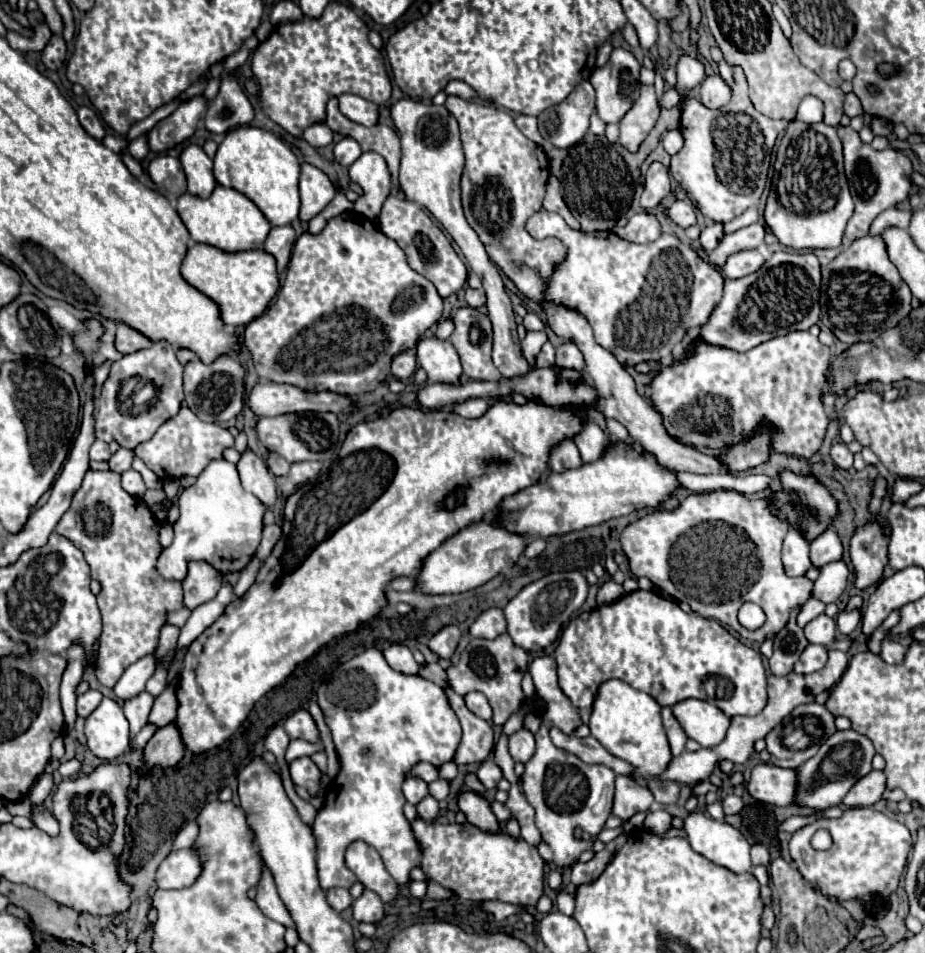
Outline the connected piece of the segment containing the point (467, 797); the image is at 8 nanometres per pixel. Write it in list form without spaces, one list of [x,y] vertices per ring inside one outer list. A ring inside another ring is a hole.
[[[466,790],[458,798],[458,806],[466,814],[466,818],[472,826],[478,826],[480,830],[486,830],[486,832],[500,830],[500,824],[498,824],[494,812],[490,810],[490,804],[484,800],[484,796]]]

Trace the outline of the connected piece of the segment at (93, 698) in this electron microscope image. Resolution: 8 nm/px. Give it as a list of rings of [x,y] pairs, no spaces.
[[[88,690],[86,694],[80,694],[78,696],[78,704],[76,704],[78,716],[86,718],[100,704],[100,700],[102,700],[102,692],[100,690]]]

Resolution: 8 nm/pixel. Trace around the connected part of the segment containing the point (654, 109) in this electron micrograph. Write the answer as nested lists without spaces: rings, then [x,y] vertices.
[[[642,86],[640,96],[634,106],[624,114],[620,122],[620,144],[630,152],[636,152],[648,132],[654,128],[658,120],[660,108],[656,104],[654,86]]]

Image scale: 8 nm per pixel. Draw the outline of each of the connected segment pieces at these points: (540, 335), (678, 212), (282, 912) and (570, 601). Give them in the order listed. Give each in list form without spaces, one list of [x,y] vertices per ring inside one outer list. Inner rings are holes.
[[[528,332],[526,338],[522,340],[522,354],[530,366],[534,366],[536,356],[538,356],[538,352],[546,340],[548,340],[546,332]]]
[[[676,200],[676,202],[668,208],[668,216],[670,216],[672,222],[676,222],[680,228],[688,228],[688,226],[696,224],[694,206],[692,206],[688,200]]]
[[[262,864],[262,878],[258,882],[258,908],[262,910],[264,916],[284,924],[286,928],[294,926],[294,920],[292,920],[290,912],[286,910],[282,898],[278,896],[278,890],[274,886],[274,878],[272,878],[266,864]]]
[[[578,570],[546,574],[544,578],[522,588],[504,608],[508,620],[508,634],[512,636],[514,644],[522,646],[528,652],[542,650],[556,640],[558,632],[562,630],[562,622],[568,622],[570,614],[584,604],[586,596],[588,596],[588,582],[584,574],[580,574]],[[540,596],[542,596],[542,606],[540,606]]]

